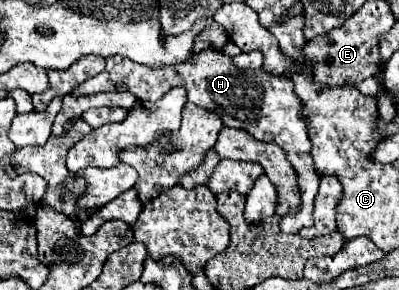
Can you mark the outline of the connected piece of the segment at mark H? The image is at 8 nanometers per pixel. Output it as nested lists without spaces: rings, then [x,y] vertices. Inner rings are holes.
[[[205,49],[193,55],[193,59],[189,59],[187,63],[179,63],[175,67],[163,67],[163,69],[151,69],[151,67],[137,65],[121,57],[109,57],[107,67],[99,75],[87,79],[87,83],[81,83],[81,87],[77,87],[73,95],[89,95],[89,93],[99,93],[99,91],[129,91],[139,101],[157,101],[173,87],[185,87],[187,101],[219,115],[225,127],[245,129],[255,139],[269,141],[285,149],[287,159],[297,173],[303,205],[301,205],[301,211],[293,219],[281,221],[281,231],[299,233],[303,227],[311,227],[313,225],[313,199],[319,189],[319,175],[317,171],[313,171],[309,127],[307,127],[307,119],[301,117],[303,103],[293,91],[293,81],[289,77],[281,79],[269,73],[265,75],[265,71],[261,69],[237,69],[231,57],[215,49]]]

